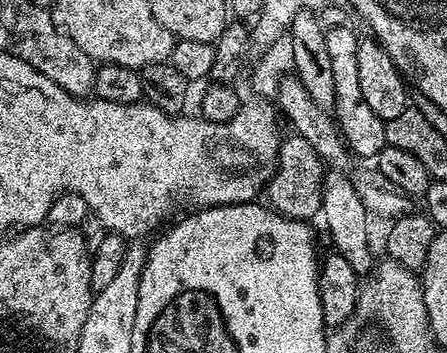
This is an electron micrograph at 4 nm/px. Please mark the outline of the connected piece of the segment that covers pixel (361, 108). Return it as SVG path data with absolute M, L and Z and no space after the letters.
M334 26L330 31L326 30L324 35L328 40L328 57L332 63L332 77L336 84L336 100L332 114L342 133L342 139L355 159L377 159L378 153L387 146L386 124L380 120L380 116L376 116L376 112L372 112L372 107L364 101L360 89L360 68L356 61L359 35L354 35L346 26Z

